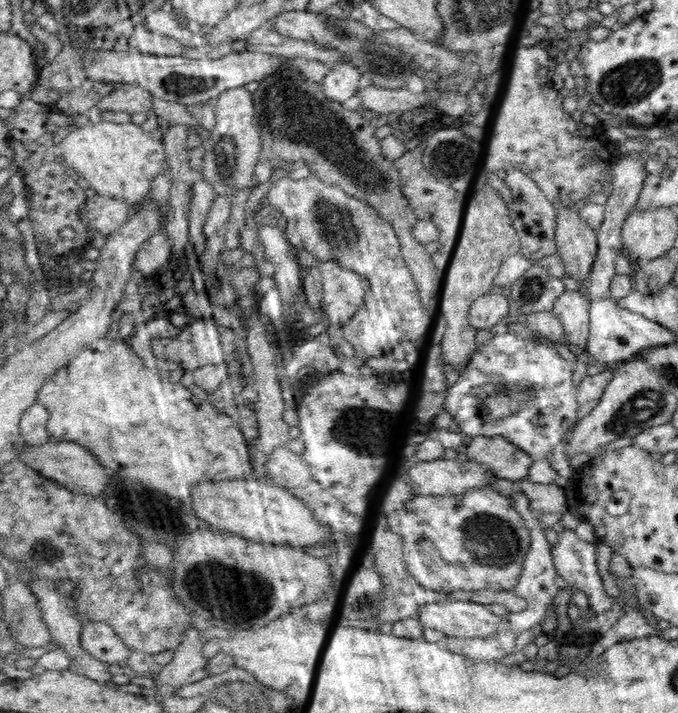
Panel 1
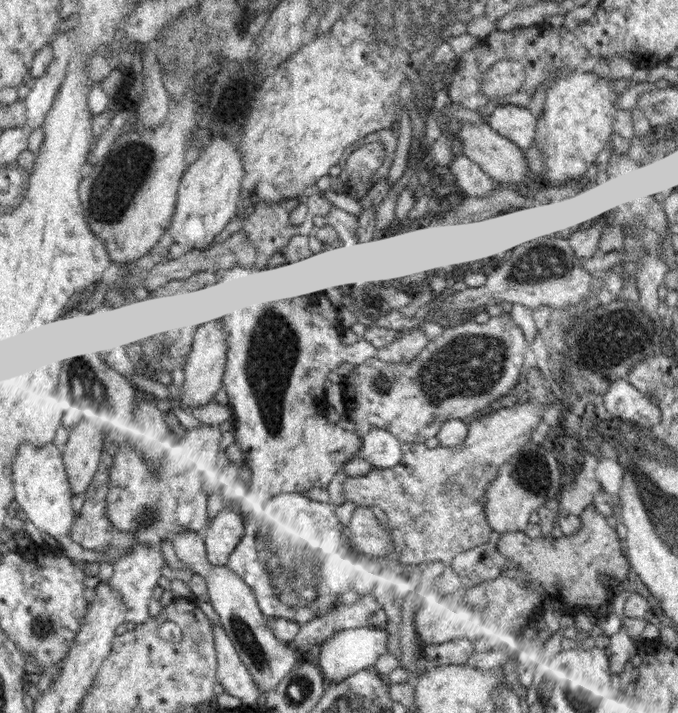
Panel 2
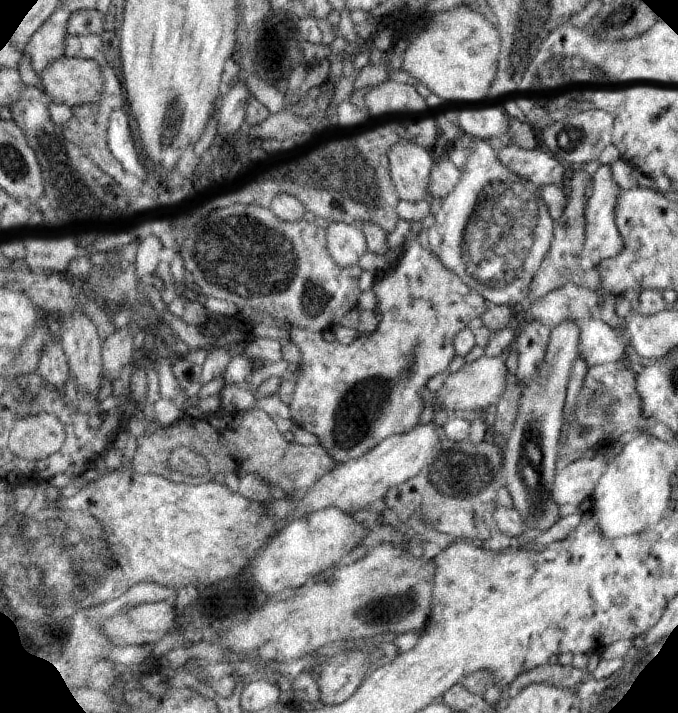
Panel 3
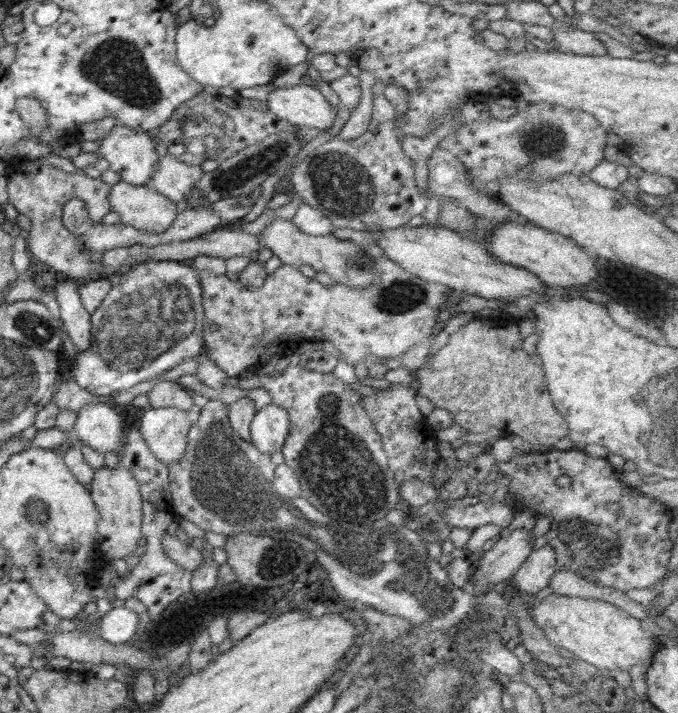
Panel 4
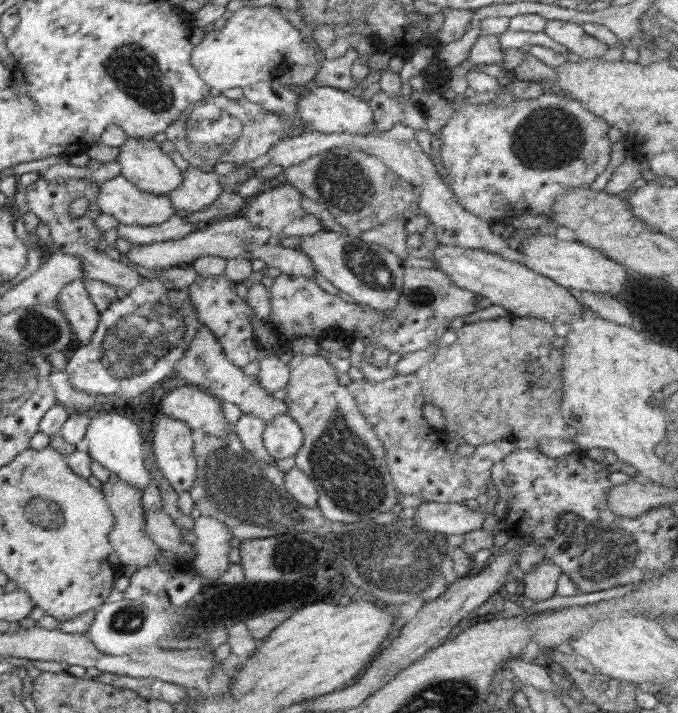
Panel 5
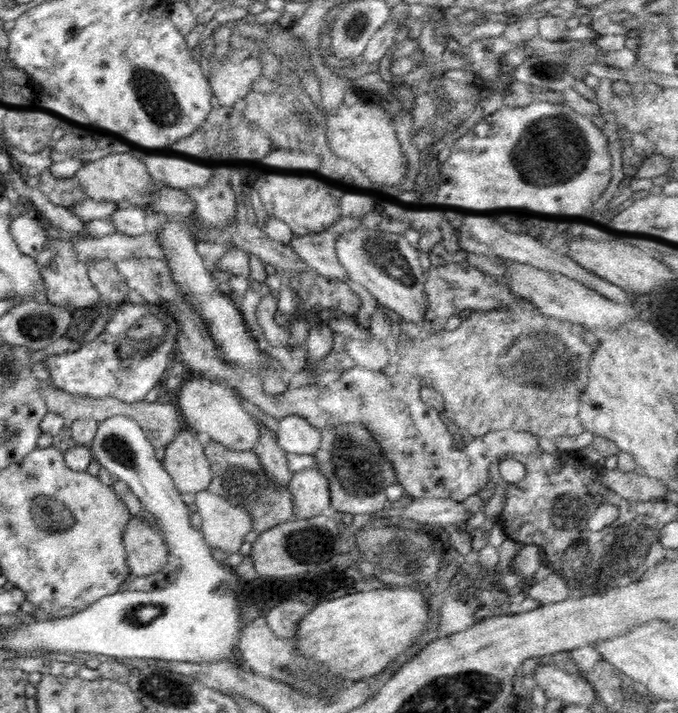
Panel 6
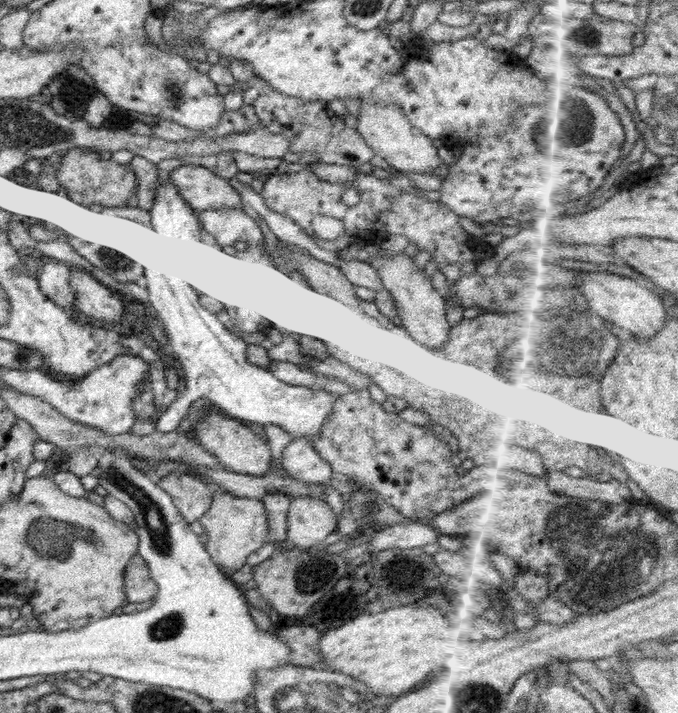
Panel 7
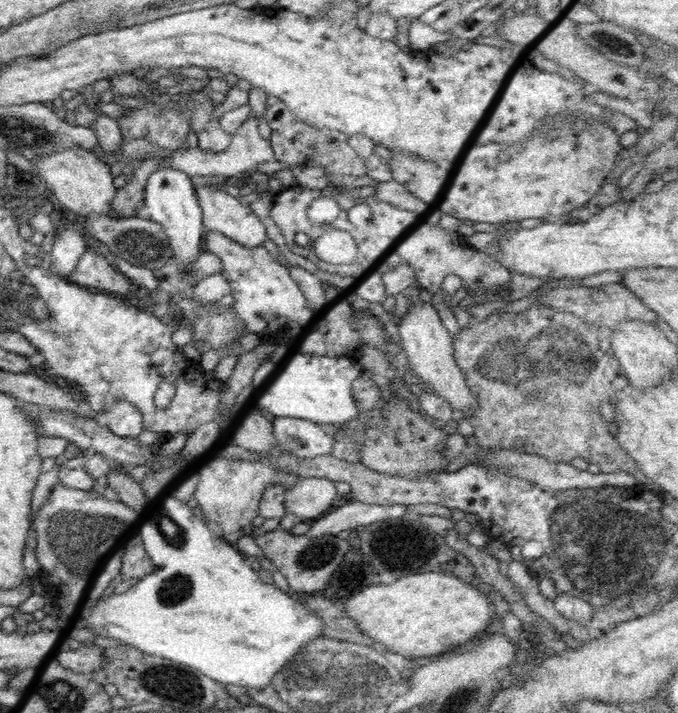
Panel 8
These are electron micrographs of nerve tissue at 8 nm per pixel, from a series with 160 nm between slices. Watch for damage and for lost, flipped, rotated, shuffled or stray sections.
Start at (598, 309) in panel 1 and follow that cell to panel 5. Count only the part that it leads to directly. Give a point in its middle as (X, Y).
(115, 440)

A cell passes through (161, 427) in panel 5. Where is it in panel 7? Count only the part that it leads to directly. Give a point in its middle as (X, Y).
(192, 497)

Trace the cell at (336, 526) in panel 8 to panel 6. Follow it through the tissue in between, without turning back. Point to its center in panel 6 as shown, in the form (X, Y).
(434, 511)

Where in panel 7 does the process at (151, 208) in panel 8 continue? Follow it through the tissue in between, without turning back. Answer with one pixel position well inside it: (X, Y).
(214, 358)

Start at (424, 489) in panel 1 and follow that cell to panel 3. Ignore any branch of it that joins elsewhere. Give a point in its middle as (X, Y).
(478, 385)

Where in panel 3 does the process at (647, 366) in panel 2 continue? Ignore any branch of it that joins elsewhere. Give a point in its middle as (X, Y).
(87, 129)

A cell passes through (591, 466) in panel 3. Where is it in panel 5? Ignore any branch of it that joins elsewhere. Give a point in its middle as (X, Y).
(327, 110)

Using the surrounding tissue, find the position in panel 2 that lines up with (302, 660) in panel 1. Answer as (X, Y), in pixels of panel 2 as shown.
(35, 252)

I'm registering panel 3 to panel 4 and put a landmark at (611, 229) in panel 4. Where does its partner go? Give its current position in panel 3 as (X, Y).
(243, 637)

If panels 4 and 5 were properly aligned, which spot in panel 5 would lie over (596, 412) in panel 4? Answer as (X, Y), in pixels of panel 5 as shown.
(596, 412)

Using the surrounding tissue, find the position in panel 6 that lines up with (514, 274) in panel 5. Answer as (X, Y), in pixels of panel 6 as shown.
(516, 262)

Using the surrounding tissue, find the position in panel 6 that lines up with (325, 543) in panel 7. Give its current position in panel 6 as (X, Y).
(331, 518)

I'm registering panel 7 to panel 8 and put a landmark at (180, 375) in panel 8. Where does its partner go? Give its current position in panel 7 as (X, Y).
(161, 383)

